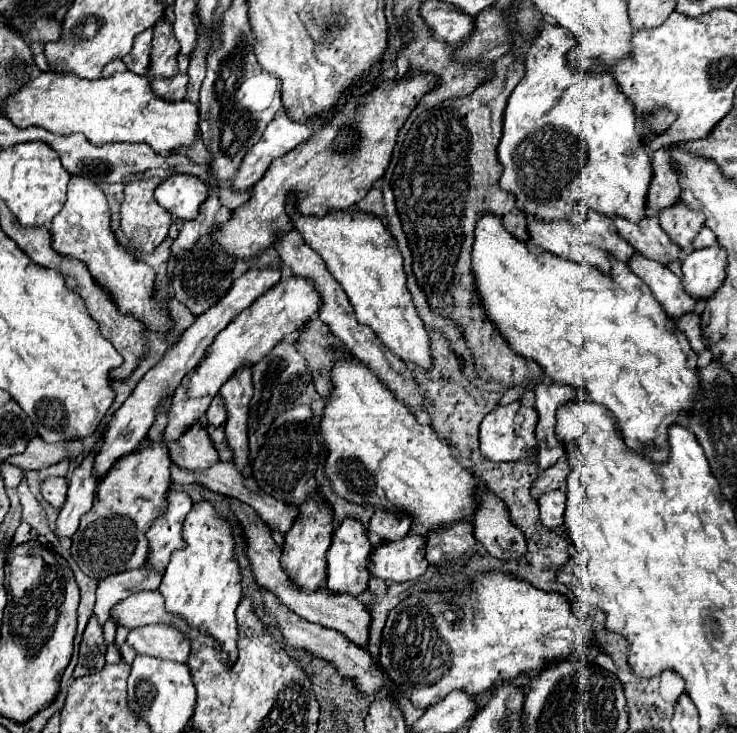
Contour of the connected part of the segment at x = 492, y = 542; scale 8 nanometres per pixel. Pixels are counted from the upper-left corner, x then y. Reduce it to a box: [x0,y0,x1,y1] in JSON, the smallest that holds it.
[473,482,527,560]

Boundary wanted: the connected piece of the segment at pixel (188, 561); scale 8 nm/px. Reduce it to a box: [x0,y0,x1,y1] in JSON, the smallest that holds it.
[159,502,241,664]

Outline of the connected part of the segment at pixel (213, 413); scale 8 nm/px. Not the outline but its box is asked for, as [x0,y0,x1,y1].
[205,396,227,426]

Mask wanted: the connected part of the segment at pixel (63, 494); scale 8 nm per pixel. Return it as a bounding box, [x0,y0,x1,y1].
[41,478,67,510]

